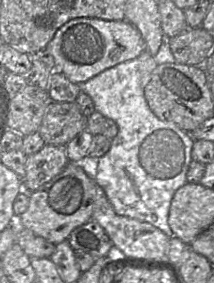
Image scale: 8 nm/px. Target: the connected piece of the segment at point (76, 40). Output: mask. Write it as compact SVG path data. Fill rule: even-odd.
M79 17L58 29L44 50L54 59L53 71L62 73L73 83L81 84L110 67L138 57L146 50L146 44L138 29L127 20Z

